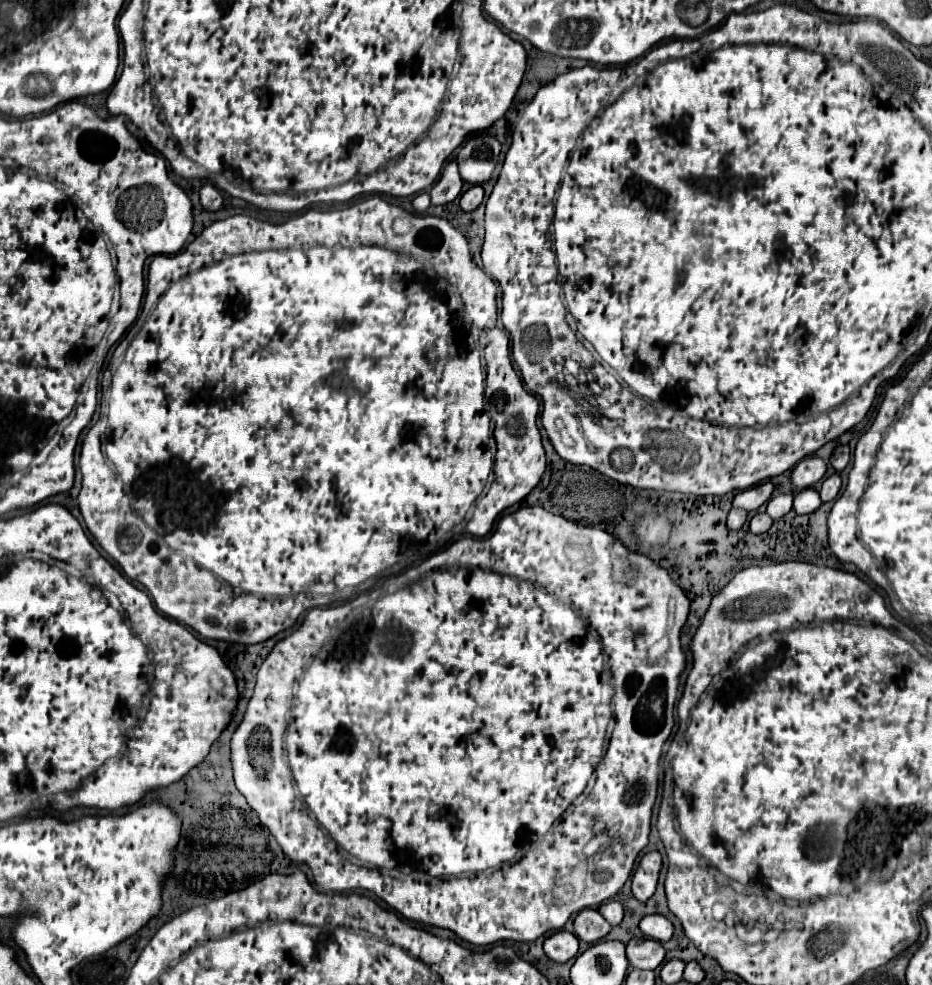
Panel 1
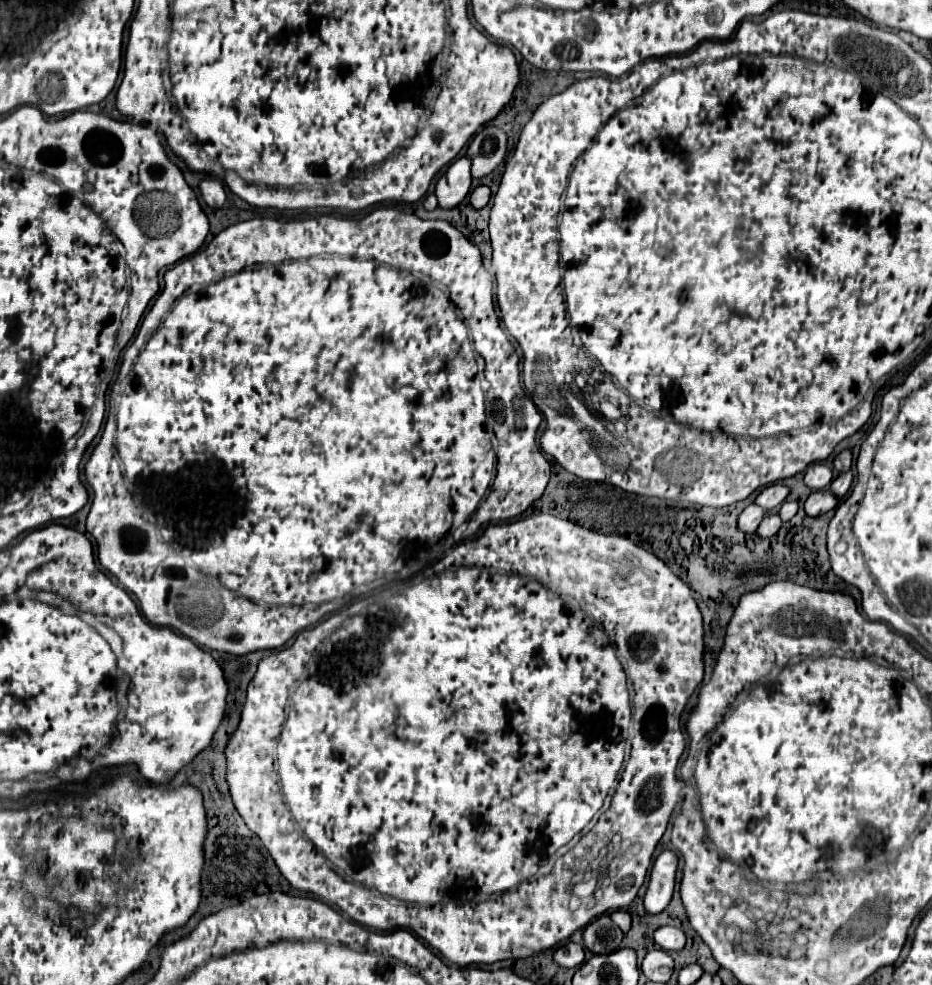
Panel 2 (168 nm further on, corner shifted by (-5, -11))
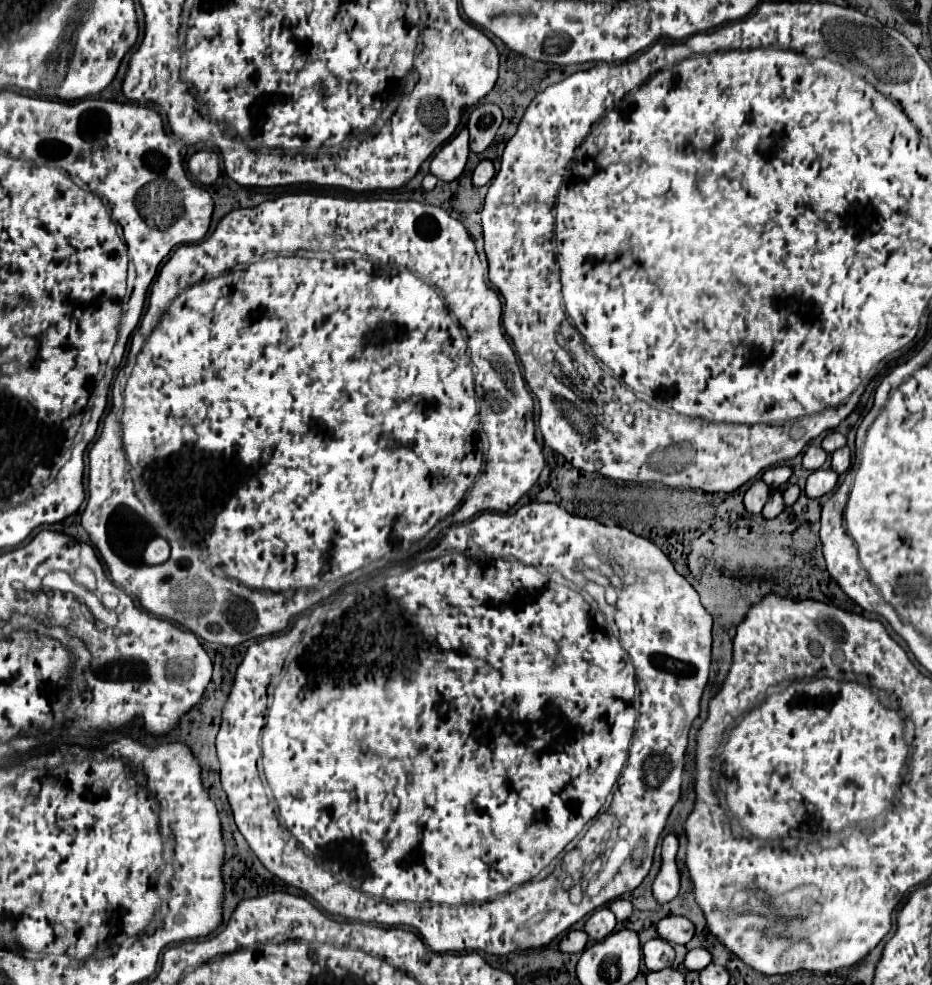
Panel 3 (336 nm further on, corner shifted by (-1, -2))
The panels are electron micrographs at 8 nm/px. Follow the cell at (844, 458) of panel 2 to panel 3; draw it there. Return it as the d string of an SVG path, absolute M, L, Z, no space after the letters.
M829 432L825 438L823 438L823 450L825 452L835 452L839 446L845 446L847 444L847 440L845 440L845 436L841 434L841 432Z

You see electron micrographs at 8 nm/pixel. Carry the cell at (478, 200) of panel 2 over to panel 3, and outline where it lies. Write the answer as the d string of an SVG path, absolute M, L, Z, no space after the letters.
M481 160L479 166L473 172L473 184L475 186L485 186L493 178L493 174L495 174L493 162L491 160Z

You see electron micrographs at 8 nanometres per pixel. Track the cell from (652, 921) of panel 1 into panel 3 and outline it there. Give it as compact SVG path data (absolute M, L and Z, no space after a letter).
M667 916L657 924L657 932L669 944L687 944L695 936L695 924L685 916Z

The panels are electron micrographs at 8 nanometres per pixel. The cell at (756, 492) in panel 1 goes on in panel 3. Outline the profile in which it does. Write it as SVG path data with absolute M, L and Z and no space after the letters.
M775 466L775 468L769 468L763 472L763 480L771 488L781 488L789 480L791 474L793 474L793 470L789 466Z

